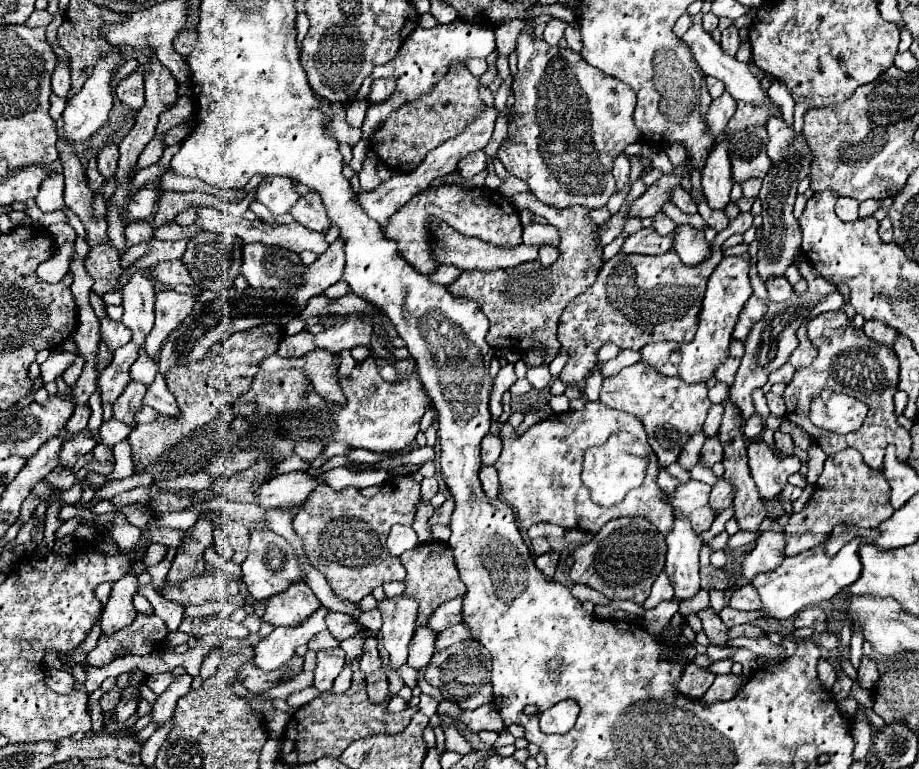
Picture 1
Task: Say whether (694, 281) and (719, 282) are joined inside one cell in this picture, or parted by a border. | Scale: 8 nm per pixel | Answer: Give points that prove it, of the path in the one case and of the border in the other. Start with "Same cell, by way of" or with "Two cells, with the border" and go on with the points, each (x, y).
Two cells, with the border (646, 345), (666, 341), (675, 341), (682, 344), (689, 343), (694, 339), (708, 279), (723, 259)

